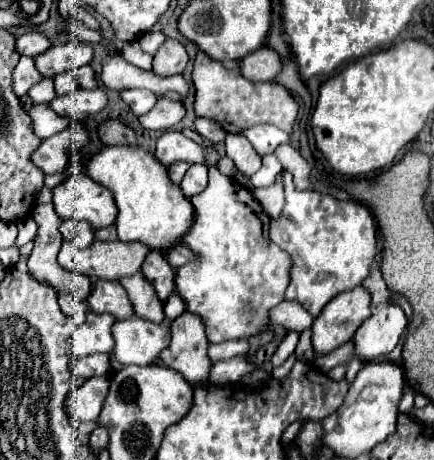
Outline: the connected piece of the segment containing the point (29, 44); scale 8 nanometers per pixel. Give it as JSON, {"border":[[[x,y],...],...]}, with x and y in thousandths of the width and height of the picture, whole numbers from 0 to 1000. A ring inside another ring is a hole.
{"border":[[[67,70],[67,74],[53,74],[48,83],[39,83],[39,113],[53,122],[67,122],[67,126],[90,122],[94,113],[113,109],[113,100],[118,100],[118,91],[90,70]]]}

